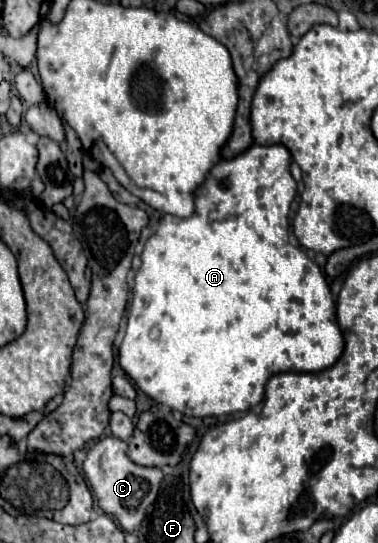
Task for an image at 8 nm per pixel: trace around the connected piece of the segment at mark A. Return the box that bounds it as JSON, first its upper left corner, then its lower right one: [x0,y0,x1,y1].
[119,145,345,417]

